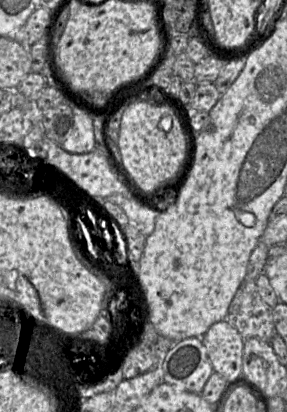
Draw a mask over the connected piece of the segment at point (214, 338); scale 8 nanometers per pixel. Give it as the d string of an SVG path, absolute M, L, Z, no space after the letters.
M223 320L213 324L202 336L214 372L226 380L241 378L243 367L244 337Z

